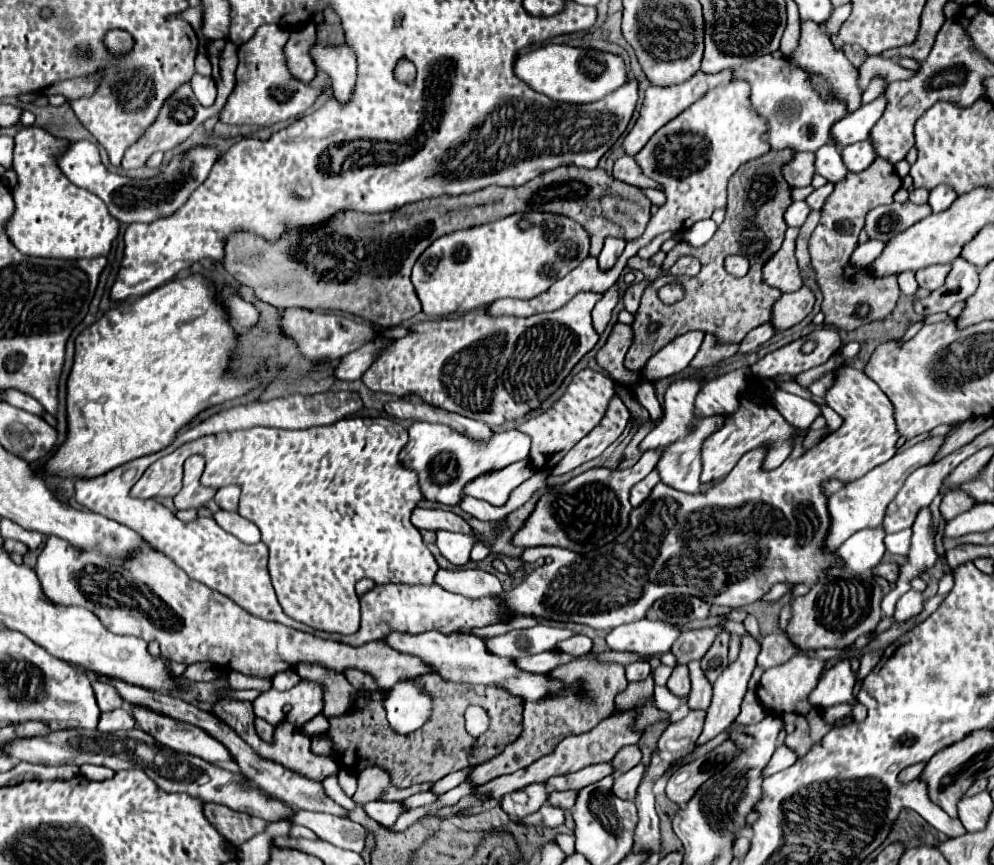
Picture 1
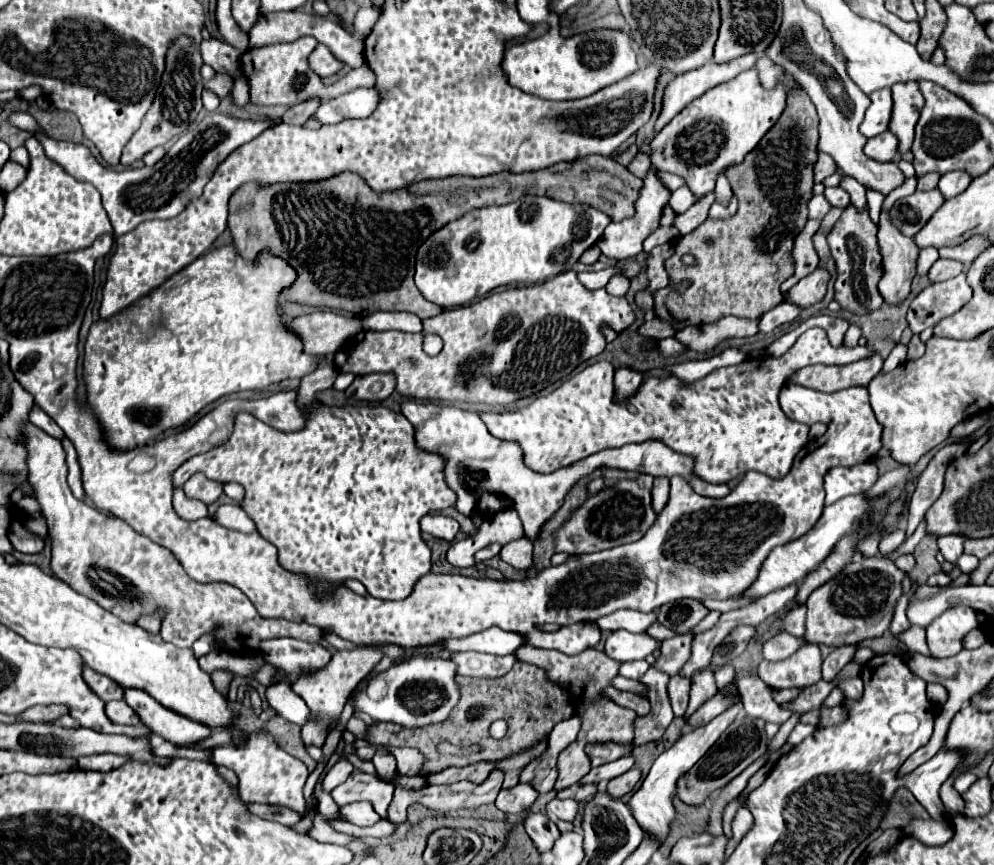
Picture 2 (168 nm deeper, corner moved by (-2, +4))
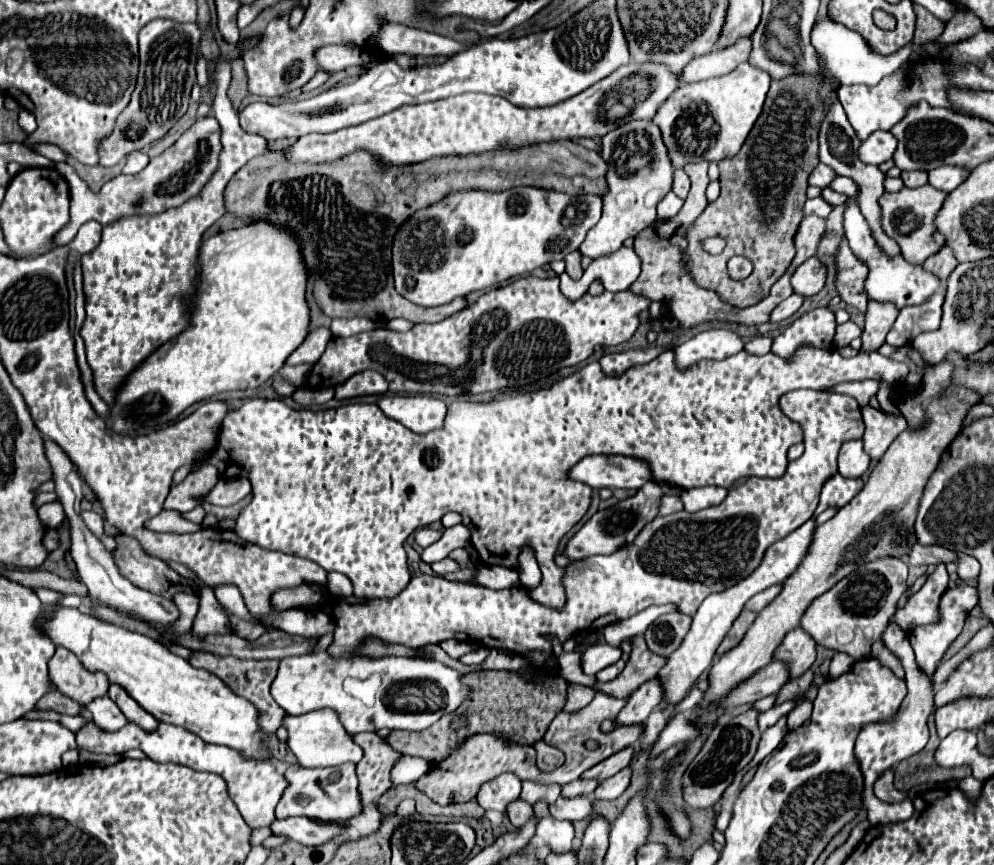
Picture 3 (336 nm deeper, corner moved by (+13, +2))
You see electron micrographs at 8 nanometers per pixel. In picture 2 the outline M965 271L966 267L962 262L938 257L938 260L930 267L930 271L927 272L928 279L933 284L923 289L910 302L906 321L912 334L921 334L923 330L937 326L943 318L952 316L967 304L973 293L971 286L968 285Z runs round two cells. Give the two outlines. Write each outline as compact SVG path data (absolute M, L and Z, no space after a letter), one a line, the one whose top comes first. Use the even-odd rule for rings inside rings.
M938 257L938 260L930 267L930 271L927 272L927 274L928 279L930 279L932 283L941 283L946 280L951 280L965 271L966 267L964 267L962 262Z
M965 272L951 280L933 283L914 297L906 315L912 334L921 334L937 326L943 318L952 316L972 298Z

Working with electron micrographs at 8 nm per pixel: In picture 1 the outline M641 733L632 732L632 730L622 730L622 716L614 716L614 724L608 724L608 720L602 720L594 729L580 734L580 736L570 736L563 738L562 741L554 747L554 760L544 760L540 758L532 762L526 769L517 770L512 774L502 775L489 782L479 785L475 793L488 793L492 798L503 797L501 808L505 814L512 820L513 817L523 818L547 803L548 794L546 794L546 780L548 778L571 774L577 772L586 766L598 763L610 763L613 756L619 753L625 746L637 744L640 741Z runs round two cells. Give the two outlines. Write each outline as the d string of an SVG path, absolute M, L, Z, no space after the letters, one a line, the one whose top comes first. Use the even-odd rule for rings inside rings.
M614 716L614 724L608 724L608 720L602 720L600 724L586 732L586 734L563 738L562 741L554 747L554 754L552 754L554 760L544 760L544 758L540 758L532 762L526 769L520 769L512 774L502 775L502 777L494 778L483 785L479 785L475 793L488 793L492 798L496 799L497 797L504 797L505 794L514 793L515 790L521 790L521 788L533 782L546 783L548 778L557 775L571 774L592 764L610 763L613 756L619 753L621 748L631 744L637 744L640 738L641 733L632 732L632 730L622 730L622 716Z
M533 782L524 786L521 790L515 790L514 793L504 795L501 808L505 814L512 820L513 817L523 818L547 803L548 794L546 794L545 783Z

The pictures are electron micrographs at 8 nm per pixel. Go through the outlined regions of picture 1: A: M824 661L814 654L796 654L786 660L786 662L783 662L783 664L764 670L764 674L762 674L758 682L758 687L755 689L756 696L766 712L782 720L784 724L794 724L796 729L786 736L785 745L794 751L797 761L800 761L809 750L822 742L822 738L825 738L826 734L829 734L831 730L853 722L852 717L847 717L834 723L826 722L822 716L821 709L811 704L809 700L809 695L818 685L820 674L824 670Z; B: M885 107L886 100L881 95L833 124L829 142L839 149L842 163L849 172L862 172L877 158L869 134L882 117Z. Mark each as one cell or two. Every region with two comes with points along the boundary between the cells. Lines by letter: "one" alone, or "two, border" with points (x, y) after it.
A: one
B: two, border (868, 139), (849, 143), (839, 149)

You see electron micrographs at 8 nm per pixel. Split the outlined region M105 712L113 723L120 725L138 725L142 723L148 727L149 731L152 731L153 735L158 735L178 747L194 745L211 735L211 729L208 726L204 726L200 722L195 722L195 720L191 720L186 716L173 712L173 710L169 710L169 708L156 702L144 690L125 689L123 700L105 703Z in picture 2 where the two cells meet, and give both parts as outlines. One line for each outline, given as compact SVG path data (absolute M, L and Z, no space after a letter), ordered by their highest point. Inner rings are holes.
M125 689L123 700L133 708L141 723L153 735L158 735L178 747L194 745L211 735L208 726L169 710L144 690Z
M125 700L105 703L105 712L113 723L120 725L138 725L141 723L138 714Z

